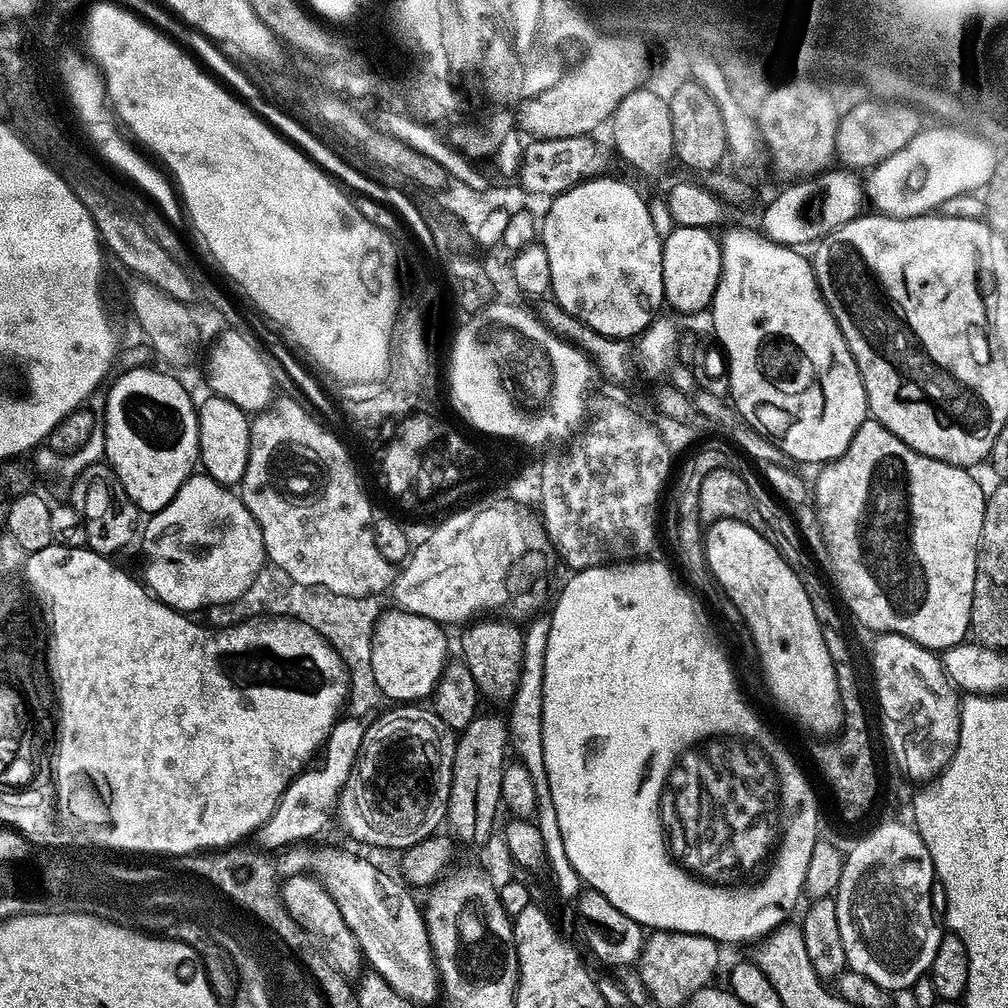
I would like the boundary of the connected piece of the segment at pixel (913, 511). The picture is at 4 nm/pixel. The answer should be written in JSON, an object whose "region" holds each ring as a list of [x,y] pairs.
{"region":[[[871,418],[864,420],[862,426],[854,434],[850,446],[837,460],[829,460],[819,469],[814,482],[814,504],[822,519],[823,535],[828,536],[828,544],[832,547],[832,560],[836,563],[836,572],[844,583],[846,591],[852,595],[852,612],[868,628],[874,628],[875,633],[897,632],[910,638],[915,644],[924,648],[943,650],[956,644],[965,643],[971,626],[971,599],[974,598],[975,559],[981,546],[983,528],[984,503],[986,492],[980,489],[980,484],[967,468],[959,468],[957,464],[947,464],[929,456],[915,452],[902,438],[898,438],[886,426],[882,426]]]}

